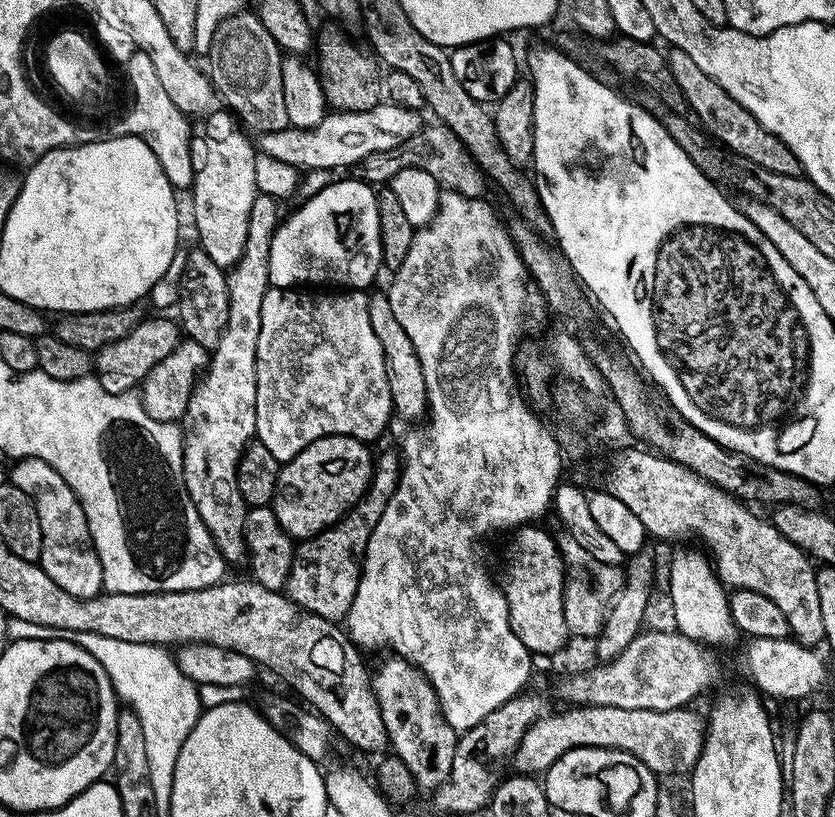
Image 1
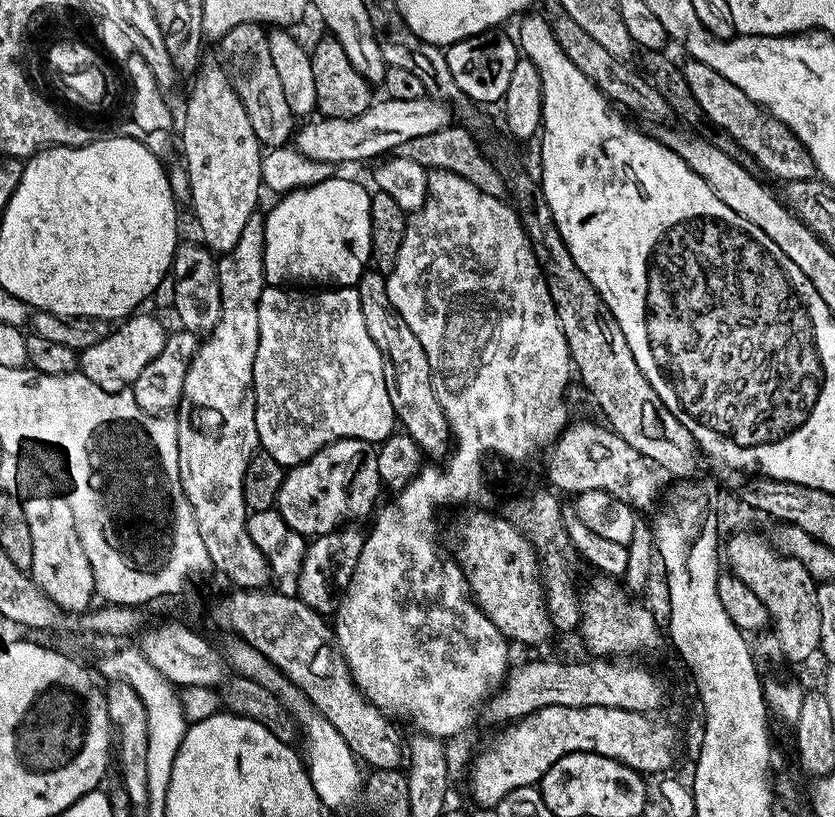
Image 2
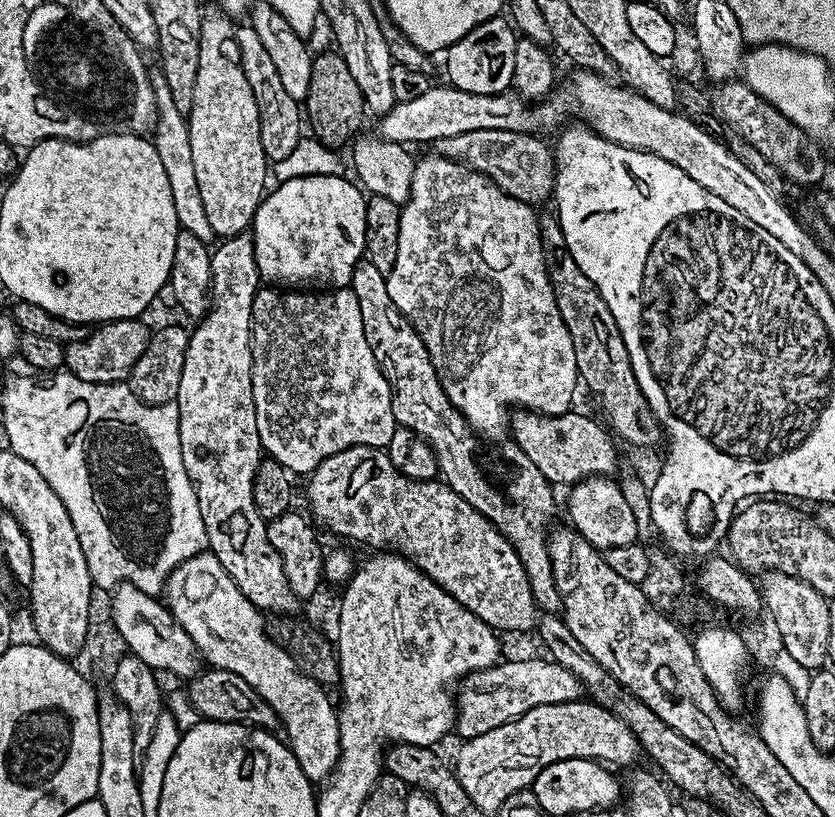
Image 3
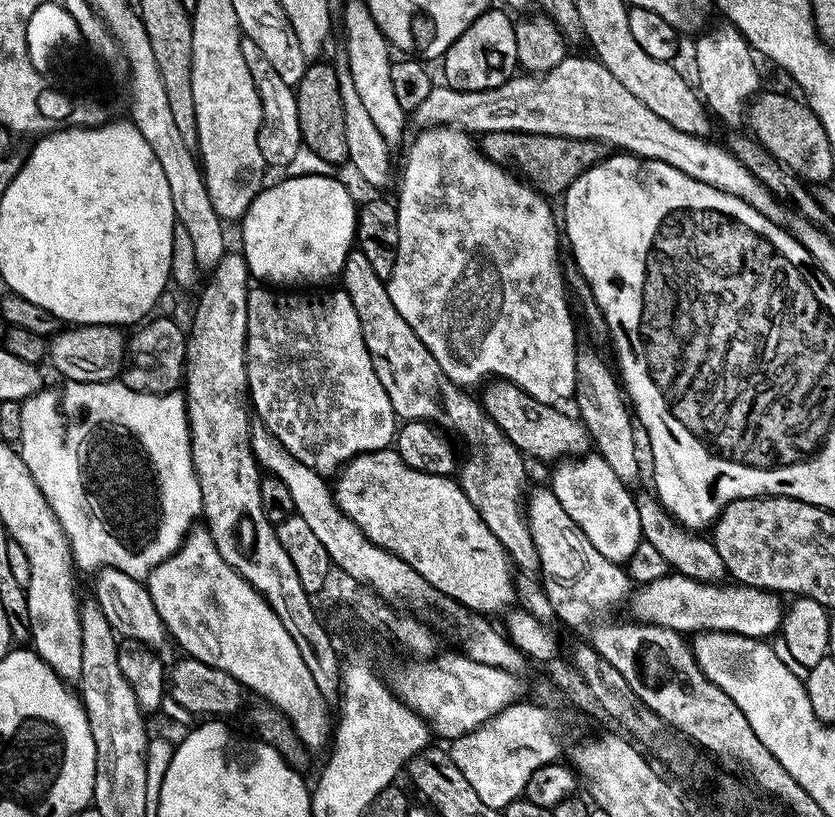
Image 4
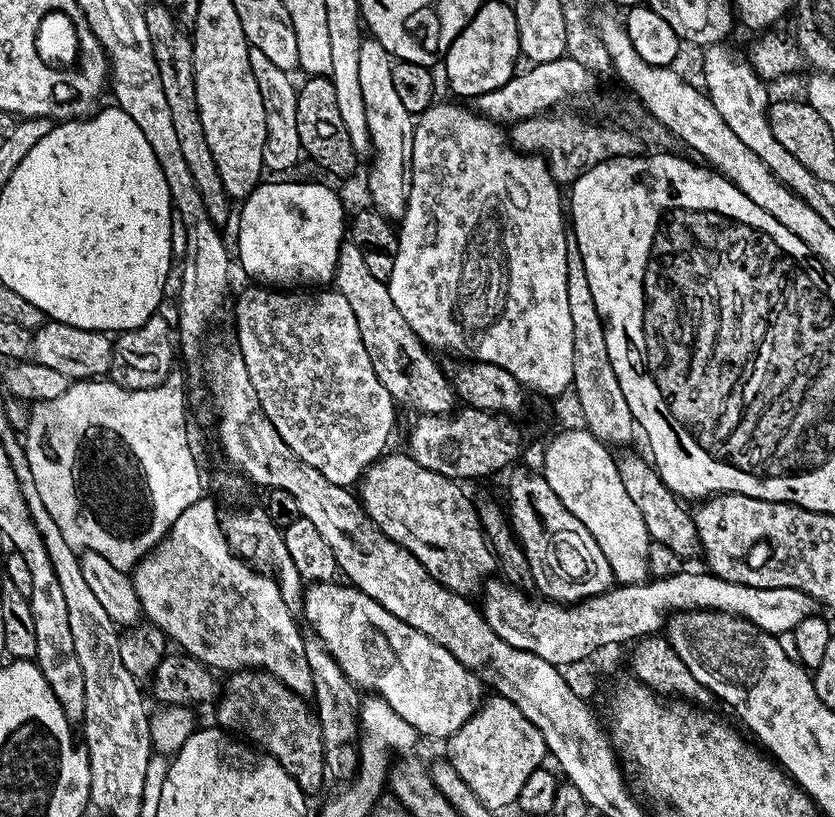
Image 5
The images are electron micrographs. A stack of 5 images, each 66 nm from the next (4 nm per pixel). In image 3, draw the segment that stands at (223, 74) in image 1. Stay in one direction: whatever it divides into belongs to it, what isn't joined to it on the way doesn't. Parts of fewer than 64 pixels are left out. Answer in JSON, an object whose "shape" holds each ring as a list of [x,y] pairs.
{"shape":[[[252,27],[236,28],[236,45],[240,55],[240,65],[250,82],[250,90],[254,92],[254,102],[258,104],[262,150],[270,162],[286,159],[294,152],[302,137],[301,105],[294,98],[290,98],[290,94],[286,94],[282,81],[278,78],[278,69],[275,68],[266,46],[260,41],[258,34],[254,34]]]}

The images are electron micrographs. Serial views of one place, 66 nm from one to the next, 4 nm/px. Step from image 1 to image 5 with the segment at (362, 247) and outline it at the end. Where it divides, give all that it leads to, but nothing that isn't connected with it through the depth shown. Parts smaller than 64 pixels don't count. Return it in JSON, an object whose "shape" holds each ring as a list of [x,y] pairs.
{"shape":[[[261,182],[256,189],[243,201],[244,209],[240,212],[240,229],[236,232],[236,248],[240,251],[240,264],[248,276],[253,276],[253,281],[264,286],[324,286],[333,279],[336,274],[336,263],[338,262],[338,250],[346,240],[346,216],[344,220],[344,204],[340,196],[332,188],[324,184],[267,184]]]}

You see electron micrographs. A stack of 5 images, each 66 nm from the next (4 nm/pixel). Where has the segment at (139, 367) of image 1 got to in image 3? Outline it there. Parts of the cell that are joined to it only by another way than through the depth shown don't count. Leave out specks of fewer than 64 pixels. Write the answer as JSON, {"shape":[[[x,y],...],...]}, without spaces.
{"shape":[[[143,319],[135,320],[109,320],[93,327],[86,338],[67,345],[64,350],[64,368],[74,373],[82,382],[94,382],[95,384],[119,384],[127,381],[128,375],[134,370],[134,362],[142,358],[142,350],[146,350],[150,328],[144,325]]]}

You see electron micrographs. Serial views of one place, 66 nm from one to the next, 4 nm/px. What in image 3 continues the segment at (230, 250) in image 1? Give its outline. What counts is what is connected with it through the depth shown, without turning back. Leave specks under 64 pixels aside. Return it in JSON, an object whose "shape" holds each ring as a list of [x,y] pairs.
{"shape":[[[216,6],[205,7],[200,17],[198,78],[194,78],[194,102],[186,119],[190,134],[190,154],[194,158],[194,178],[198,181],[202,206],[206,209],[206,219],[210,222],[213,237],[227,238],[249,231],[260,201],[264,199],[269,187],[270,161],[262,150],[258,104],[254,102],[254,92],[250,90],[250,82],[240,65],[233,17]]]}

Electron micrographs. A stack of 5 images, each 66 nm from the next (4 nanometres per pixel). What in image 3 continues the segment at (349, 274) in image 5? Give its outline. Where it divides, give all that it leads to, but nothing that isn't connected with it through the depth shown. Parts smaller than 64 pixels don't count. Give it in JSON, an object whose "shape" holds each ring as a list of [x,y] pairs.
{"shape":[[[361,258],[356,263],[350,287],[354,298],[358,298],[358,310],[362,310],[362,330],[366,330],[366,342],[370,342],[370,350],[392,391],[392,409],[397,425],[414,430],[414,434],[418,434],[432,447],[436,455],[436,467],[443,483],[452,488],[454,494],[458,494],[463,500],[470,502],[470,506],[474,506],[474,510],[478,510],[485,516],[514,546],[528,574],[537,609],[543,613],[559,613],[564,607],[564,599],[560,596],[556,585],[554,566],[550,560],[550,550],[548,549],[548,534],[550,525],[553,523],[553,521],[551,522],[552,511],[556,508],[556,496],[552,493],[555,492],[554,485],[541,474],[538,466],[534,466],[534,462],[530,462],[530,458],[526,458],[526,454],[522,454],[522,450],[515,440],[508,438],[499,445],[499,447],[501,446],[500,456],[504,459],[505,466],[508,467],[508,485],[504,489],[496,488],[495,482],[484,473],[484,468],[480,465],[479,458],[476,457],[480,452],[480,444],[476,441],[477,433],[468,425],[464,415],[450,402],[446,390],[442,390],[442,382],[438,378],[436,367],[422,338],[412,327],[412,323],[398,310],[398,306],[394,306],[394,302],[390,298],[387,275],[382,270],[377,270],[374,262]]]}

